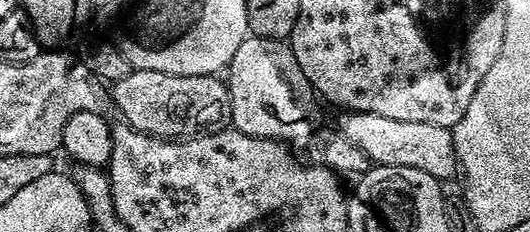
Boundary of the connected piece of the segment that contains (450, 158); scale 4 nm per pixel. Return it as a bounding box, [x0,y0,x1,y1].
[340,113,459,181]

